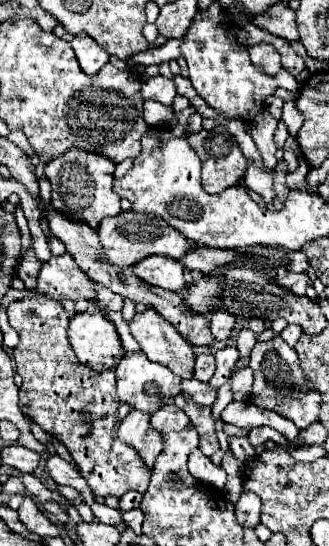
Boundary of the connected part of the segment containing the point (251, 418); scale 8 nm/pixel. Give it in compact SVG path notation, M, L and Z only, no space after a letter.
M232 401L220 415L220 419L224 423L242 427L242 429L254 429L254 427L272 427L276 431L280 431L286 439L296 439L298 437L298 427L294 423L290 423L290 419L274 413L274 411L266 411L260 407L254 407L250 401Z

